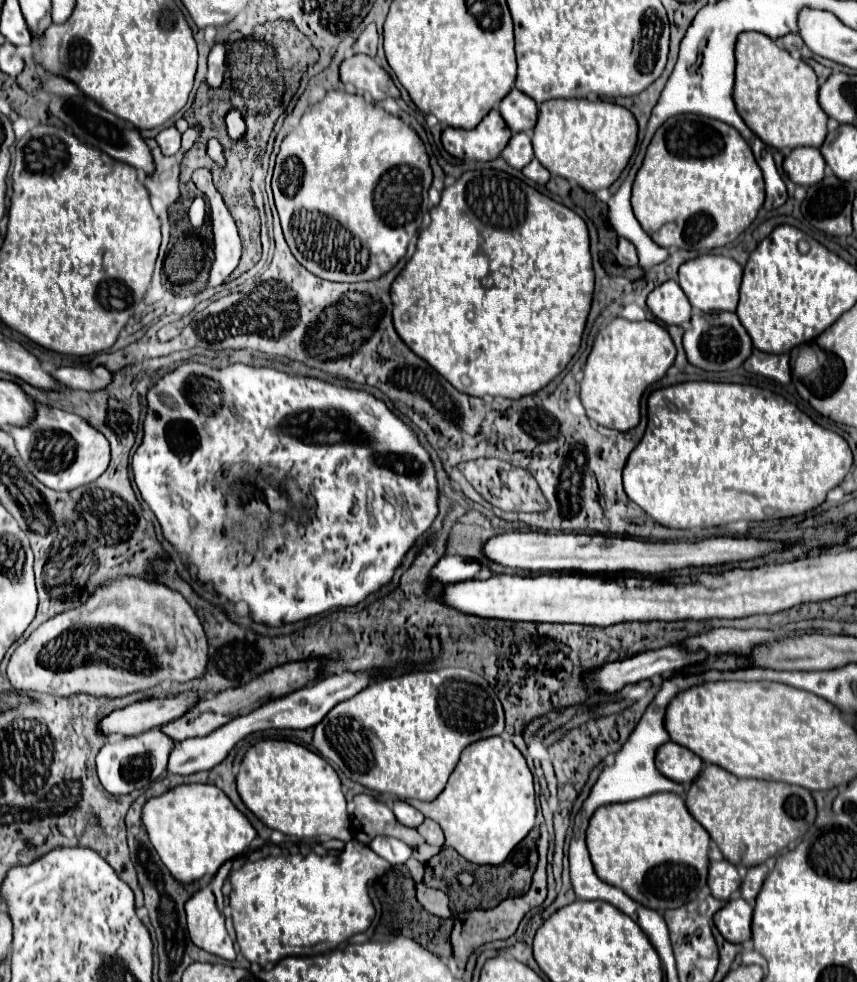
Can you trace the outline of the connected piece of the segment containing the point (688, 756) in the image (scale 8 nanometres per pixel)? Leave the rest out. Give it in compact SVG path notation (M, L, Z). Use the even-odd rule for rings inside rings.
M666 742L656 752L656 766L670 780L680 782L680 784L692 784L702 772L704 762L692 750L676 742Z

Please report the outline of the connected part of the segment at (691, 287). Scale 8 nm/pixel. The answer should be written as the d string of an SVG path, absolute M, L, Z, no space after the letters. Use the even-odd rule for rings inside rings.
M704 254L694 260L688 260L680 266L678 284L688 296L690 304L702 312L734 312L738 306L738 290L742 282L742 266L728 256Z

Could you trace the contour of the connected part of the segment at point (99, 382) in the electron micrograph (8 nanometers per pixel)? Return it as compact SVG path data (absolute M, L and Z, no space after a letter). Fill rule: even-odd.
M64 366L58 368L52 374L60 384L72 388L72 390L86 390L86 392L96 392L100 388L106 388L112 382L112 372L104 366L96 368L74 368L74 366Z

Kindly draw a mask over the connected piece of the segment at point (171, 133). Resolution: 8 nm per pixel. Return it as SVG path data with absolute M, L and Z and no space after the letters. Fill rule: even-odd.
M168 126L156 136L156 140L166 156L172 156L180 150L180 138L182 138L182 134L176 130L176 126Z

